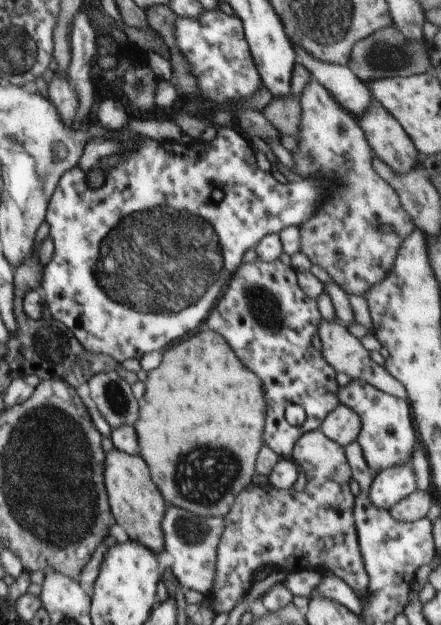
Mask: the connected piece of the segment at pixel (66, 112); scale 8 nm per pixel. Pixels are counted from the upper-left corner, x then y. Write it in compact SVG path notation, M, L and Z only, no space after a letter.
M54 72L48 92L48 100L54 105L56 112L59 112L60 120L63 120L65 125L71 125L78 108L78 99L76 92L70 86L67 74L56 75Z

